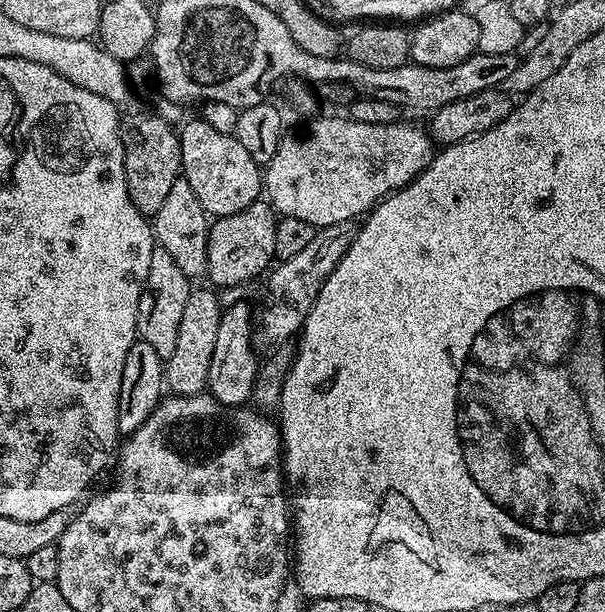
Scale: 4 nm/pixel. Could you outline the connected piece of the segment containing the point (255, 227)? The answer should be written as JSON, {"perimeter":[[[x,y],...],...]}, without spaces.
{"perimeter":[[[262,199],[252,202],[236,215],[217,218],[211,224],[208,235],[206,277],[209,284],[214,287],[242,287],[246,285],[245,281],[250,281],[253,277],[261,278],[275,260],[274,252],[278,249],[277,220],[279,218],[273,208]]]}

